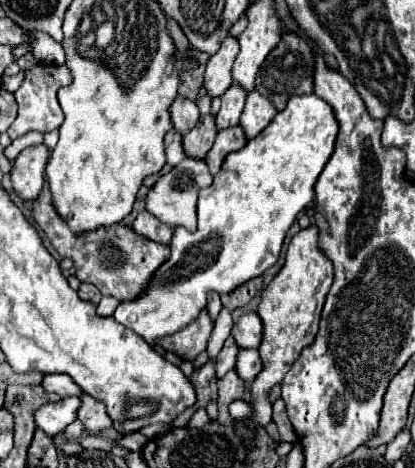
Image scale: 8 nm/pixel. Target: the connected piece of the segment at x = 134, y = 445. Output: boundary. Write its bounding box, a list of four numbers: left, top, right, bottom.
[115,431,148,452]

